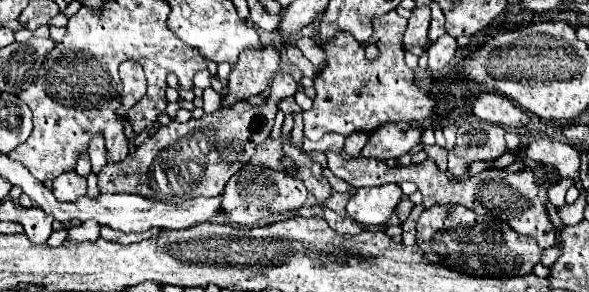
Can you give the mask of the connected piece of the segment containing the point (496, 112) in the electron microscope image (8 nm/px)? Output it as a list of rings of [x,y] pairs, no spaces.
[[[480,92],[472,100],[472,112],[482,118],[484,122],[498,124],[510,130],[526,130],[530,124],[528,114],[524,114],[520,108],[516,108],[508,98],[500,94]]]

